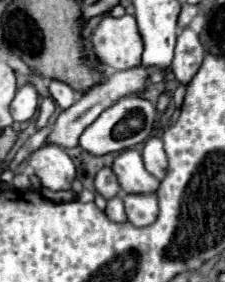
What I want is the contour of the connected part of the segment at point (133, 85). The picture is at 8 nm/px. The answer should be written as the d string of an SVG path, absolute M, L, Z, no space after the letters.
M137 65L133 69L127 69L127 71L117 71L113 75L109 75L103 83L95 85L93 89L89 89L87 93L81 95L81 99L59 113L57 121L51 125L51 133L47 137L47 143L49 145L59 145L63 149L69 149L69 147L77 147L77 141L79 141L79 135L105 111L109 109L109 105L115 105L121 97L127 97L127 95L137 95L137 93L143 93L147 89L147 83L149 83L149 69L145 69L143 65Z

